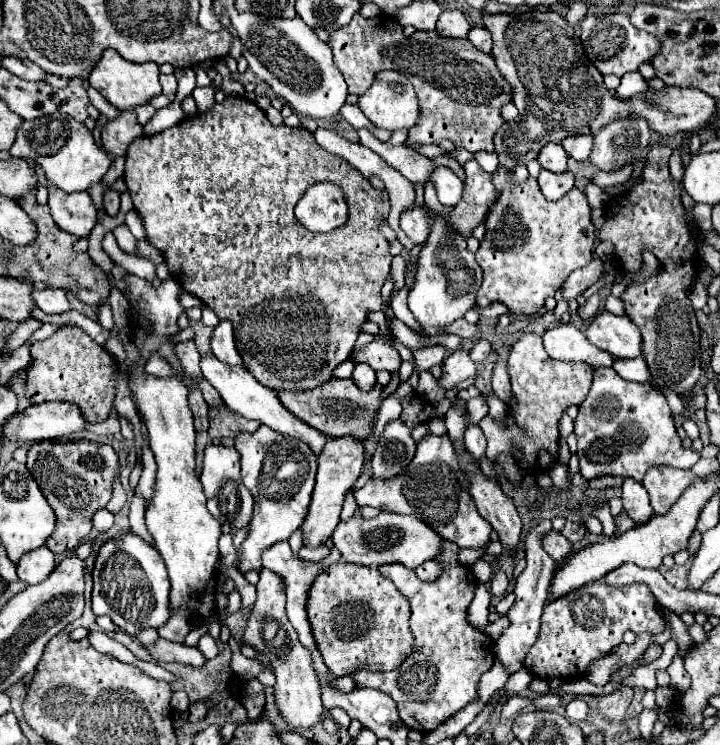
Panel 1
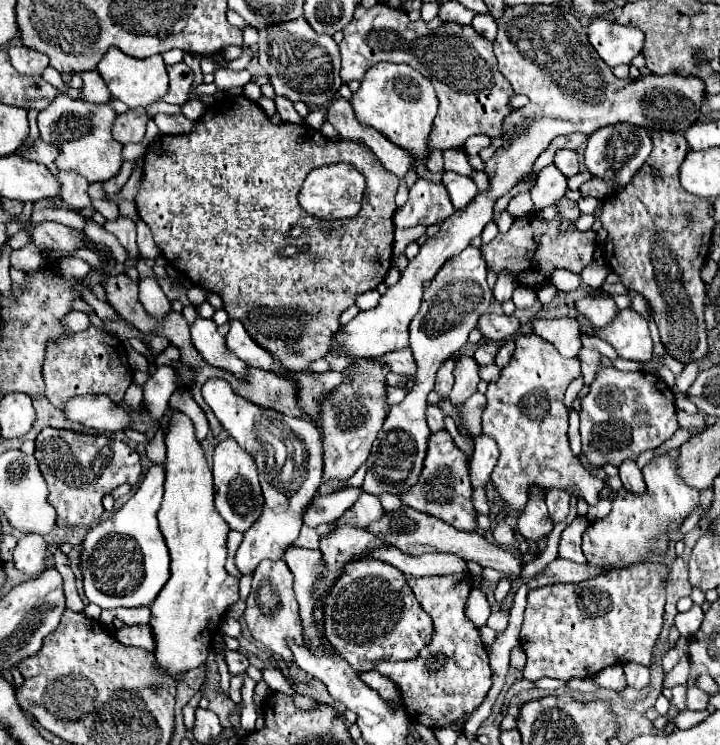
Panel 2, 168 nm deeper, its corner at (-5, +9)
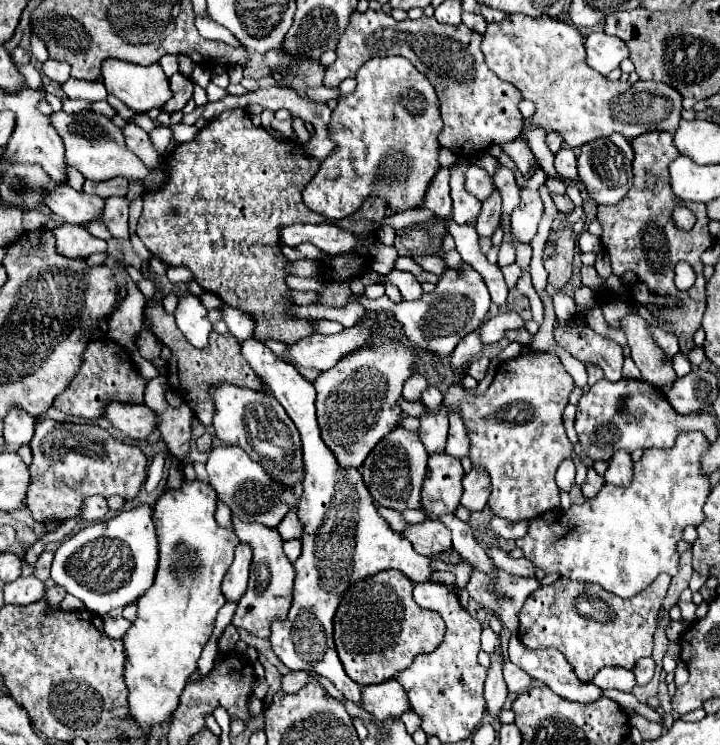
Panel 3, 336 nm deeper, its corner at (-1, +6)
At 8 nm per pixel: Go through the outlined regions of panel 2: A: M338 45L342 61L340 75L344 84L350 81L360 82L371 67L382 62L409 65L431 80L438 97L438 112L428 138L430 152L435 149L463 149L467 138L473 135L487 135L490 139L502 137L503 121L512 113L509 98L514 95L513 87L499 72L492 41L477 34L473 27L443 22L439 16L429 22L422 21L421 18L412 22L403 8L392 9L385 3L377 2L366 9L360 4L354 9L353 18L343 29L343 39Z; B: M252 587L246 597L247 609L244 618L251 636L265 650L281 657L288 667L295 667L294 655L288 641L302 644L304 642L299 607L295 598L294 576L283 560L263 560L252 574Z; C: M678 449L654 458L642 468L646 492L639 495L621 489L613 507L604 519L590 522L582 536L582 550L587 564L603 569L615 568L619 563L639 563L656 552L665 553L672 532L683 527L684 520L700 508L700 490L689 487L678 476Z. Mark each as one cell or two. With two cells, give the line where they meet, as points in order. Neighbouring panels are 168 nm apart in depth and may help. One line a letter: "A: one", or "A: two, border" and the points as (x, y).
A: one
B: one
C: one

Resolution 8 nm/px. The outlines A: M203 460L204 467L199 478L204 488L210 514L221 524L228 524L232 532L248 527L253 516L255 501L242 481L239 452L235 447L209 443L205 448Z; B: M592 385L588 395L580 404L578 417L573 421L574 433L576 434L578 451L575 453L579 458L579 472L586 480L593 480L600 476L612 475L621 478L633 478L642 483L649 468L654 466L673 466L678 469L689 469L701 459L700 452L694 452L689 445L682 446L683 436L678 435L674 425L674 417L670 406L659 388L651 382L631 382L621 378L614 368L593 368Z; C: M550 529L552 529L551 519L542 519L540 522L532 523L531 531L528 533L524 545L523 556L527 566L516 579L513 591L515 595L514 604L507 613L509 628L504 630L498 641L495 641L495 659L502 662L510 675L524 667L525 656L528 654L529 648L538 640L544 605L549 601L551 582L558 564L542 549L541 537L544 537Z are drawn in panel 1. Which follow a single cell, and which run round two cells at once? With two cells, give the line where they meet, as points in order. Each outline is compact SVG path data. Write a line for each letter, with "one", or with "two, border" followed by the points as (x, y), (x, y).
A: one
B: one
C: one

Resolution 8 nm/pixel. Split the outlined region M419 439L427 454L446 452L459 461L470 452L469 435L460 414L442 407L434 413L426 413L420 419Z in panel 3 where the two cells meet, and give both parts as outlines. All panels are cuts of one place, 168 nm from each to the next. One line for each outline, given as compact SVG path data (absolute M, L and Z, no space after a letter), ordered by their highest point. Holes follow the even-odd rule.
M443 406L439 411L424 414L420 424L418 435L427 454L445 451L449 428L447 407Z
M454 411L448 412L448 419L448 438L444 452L449 456L453 456L453 458L458 458L460 461L464 456L468 456L470 452L469 435L467 435L460 414Z

